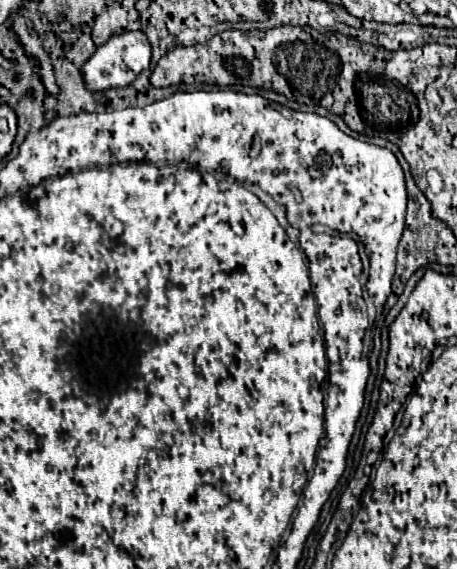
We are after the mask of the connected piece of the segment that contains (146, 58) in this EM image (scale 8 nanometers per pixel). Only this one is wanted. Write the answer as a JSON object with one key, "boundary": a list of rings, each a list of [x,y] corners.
{"boundary":[[[124,32],[112,36],[104,46],[96,50],[96,54],[82,66],[82,74],[88,90],[108,90],[114,86],[128,86],[136,80],[140,70],[150,68],[152,46],[144,32]]]}

